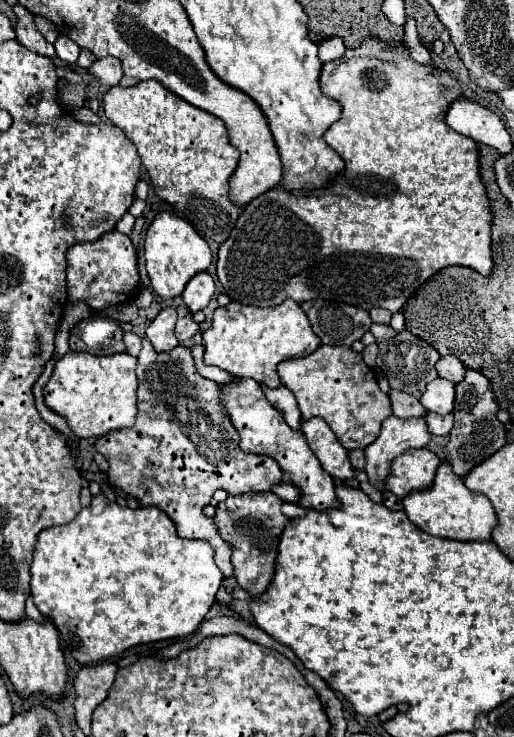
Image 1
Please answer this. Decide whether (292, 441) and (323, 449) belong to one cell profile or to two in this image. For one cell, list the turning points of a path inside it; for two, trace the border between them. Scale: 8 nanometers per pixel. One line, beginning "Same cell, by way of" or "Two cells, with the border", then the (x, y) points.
Two cells, with the border (301, 432), (306, 437), (310, 449), (312, 449), (318, 461), (320, 461), (324, 471), (327, 471), (333, 477), (333, 480), (337, 482)

